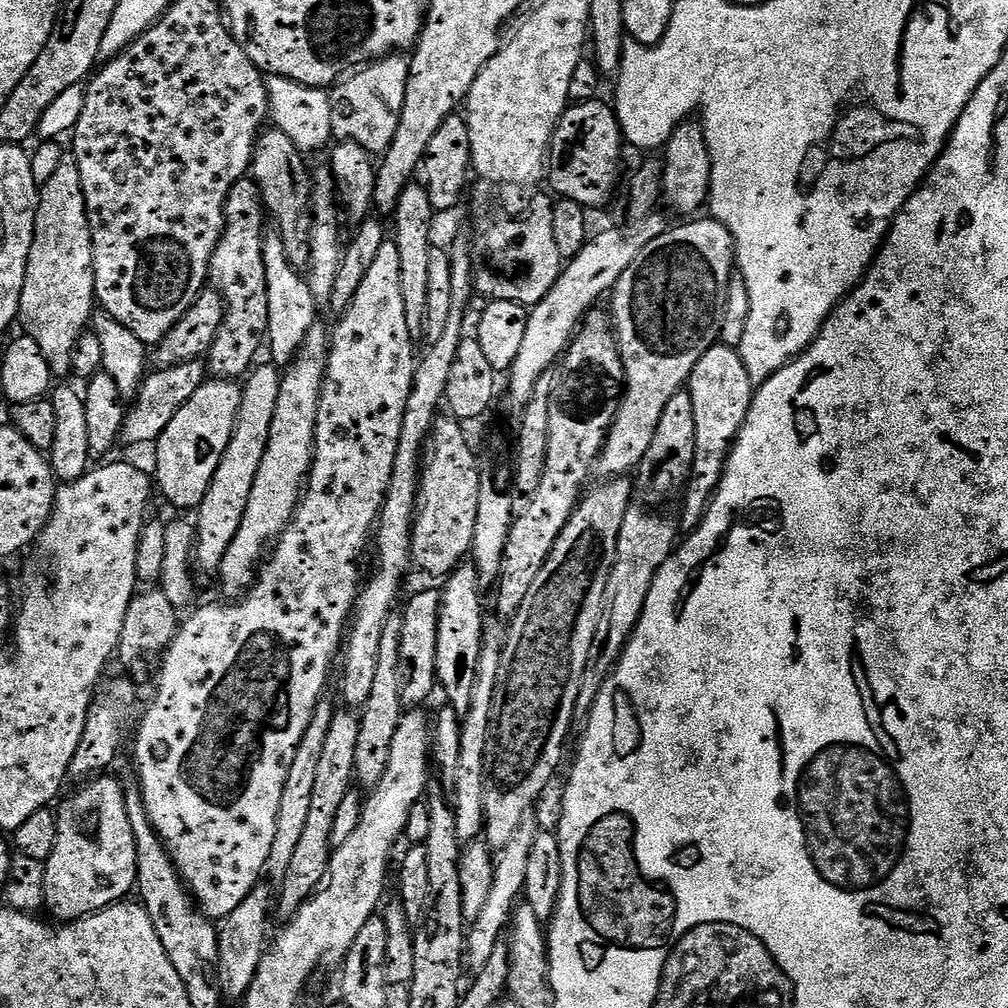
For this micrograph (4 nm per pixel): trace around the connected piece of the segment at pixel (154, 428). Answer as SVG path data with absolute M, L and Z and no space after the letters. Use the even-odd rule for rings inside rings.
M203 359L187 360L181 364L175 364L169 368L157 367L156 372L149 371L144 377L140 391L136 393L127 409L124 418L124 431L122 433L123 443L148 444L160 439L160 436L170 426L170 421L194 394L206 379L206 364ZM133 403L133 404L132 404Z

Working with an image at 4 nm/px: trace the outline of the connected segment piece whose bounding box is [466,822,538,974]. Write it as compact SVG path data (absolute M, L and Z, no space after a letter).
M526 822L514 834L514 838L505 848L499 849L494 863L494 882L490 886L490 898L486 900L486 906L482 908L476 920L471 921L470 927L466 932L466 964L469 969L473 968L473 973L480 973L490 962L490 954L494 954L494 946L502 943L503 934L509 927L510 921L514 915L514 909L521 899L524 883L526 882L526 866L530 863L530 850L536 841L537 825L532 822Z

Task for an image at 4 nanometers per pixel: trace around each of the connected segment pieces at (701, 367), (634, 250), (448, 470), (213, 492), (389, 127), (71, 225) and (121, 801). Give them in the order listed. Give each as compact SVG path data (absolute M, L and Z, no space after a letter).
M718 342L698 358L698 366L694 366L686 390L694 398L694 462L692 475L682 493L684 513L678 516L678 524L683 531L685 528L685 533L691 534L704 520L716 487L720 485L728 454L748 417L754 385L750 374L746 374L739 351Z
M660 214L643 217L632 229L608 228L589 239L588 245L576 255L573 260L563 265L558 282L537 304L531 305L526 322L526 335L518 349L518 358L514 358L514 366L510 370L512 376L512 392L520 399L527 401L542 378L544 372L553 367L552 363L559 361L568 351L588 313L597 307L596 300L609 295L616 287L618 278L642 254L642 250L654 238L658 238L670 227Z
M441 415L430 433L433 452L427 453L422 464L420 494L412 522L412 563L428 576L451 576L454 569L465 563L474 542L480 466L464 428L465 425L451 415Z
M260 362L247 373L243 381L242 402L234 434L230 438L230 446L226 446L226 454L222 454L222 462L218 462L218 470L214 470L214 478L202 498L200 507L194 512L194 564L199 571L201 568L204 572L219 573L222 558L226 558L226 550L230 550L230 542L234 542L238 526L242 526L242 514L246 514L246 506L250 503L250 490L254 490L254 477L258 475L258 466L262 466L262 458L270 442L270 422L274 422L274 410L278 410L281 375L281 369L277 365Z
M404 54L386 56L353 71L331 89L332 135L337 141L353 140L373 154L387 152L398 130L398 118L402 118L402 102L406 102L409 63L409 57Z
M61 159L58 170L50 174L45 184L40 185L40 201L34 218L34 242L30 246L30 258L26 266L26 278L20 295L20 315L18 324L23 335L34 338L38 342L38 350L46 358L52 368L52 375L64 378L72 372L72 355L80 333L89 327L97 307L96 279L92 263L94 250L92 249L92 235L90 222L86 214L86 198L82 194L82 174L78 174L75 159Z
M101 774L77 787L73 796L63 797L64 805L56 812L56 837L52 852L44 866L46 874L46 898L44 908L52 911L57 921L80 920L123 901L128 891L136 888L136 843L130 826L130 814L126 814L125 785L119 784L112 774Z

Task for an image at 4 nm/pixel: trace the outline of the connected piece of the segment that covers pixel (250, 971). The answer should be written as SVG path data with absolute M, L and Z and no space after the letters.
M261 882L248 895L246 902L242 902L242 906L237 906L230 915L223 917L222 923L219 925L220 962L218 967L222 987L229 1001L243 1001L258 974L258 966L262 962L264 953L270 944L268 919L271 918L272 912L274 916L273 889L267 883Z

